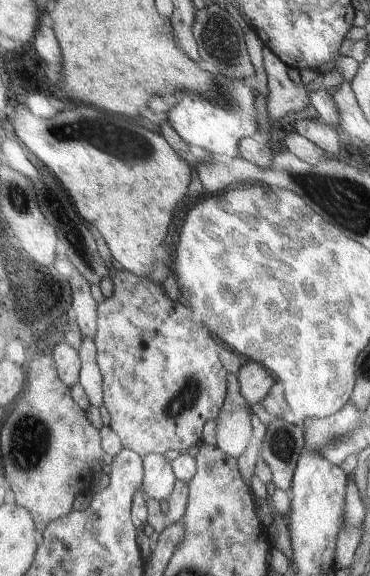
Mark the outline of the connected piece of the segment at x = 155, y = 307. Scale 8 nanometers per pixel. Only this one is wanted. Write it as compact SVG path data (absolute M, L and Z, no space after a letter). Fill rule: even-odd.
M122 270L122 272L113 272L112 276L114 290L110 297L104 298L100 302L98 312L98 331L96 332L96 345L98 350L98 366L102 372L103 381L103 396L104 405L111 416L110 428L116 432L116 434L122 440L123 446L126 449L134 450L138 452L140 456L148 456L150 452L158 452L158 454L164 454L168 450L186 450L190 446L196 446L196 444L202 442L204 438L204 426L210 422L210 420L217 420L220 412L226 402L228 394L228 372L225 368L223 361L220 359L220 352L222 352L224 345L214 336L211 331L198 321L193 313L192 308L183 304L182 301L174 300L168 290L166 290L166 284L154 283L148 277L138 277L136 274L129 272L128 270Z

